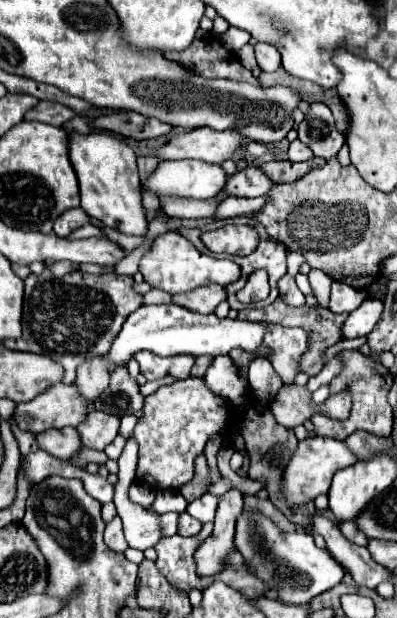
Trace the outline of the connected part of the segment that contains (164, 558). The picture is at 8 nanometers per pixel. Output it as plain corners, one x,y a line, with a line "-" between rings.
212,522
204,524
202,530
190,538
174,534
170,538
162,538
154,550
158,552
156,566
160,574
180,592
188,594
190,590
206,590
212,584
212,578
198,578
194,564
194,550
198,542
204,542
212,534

